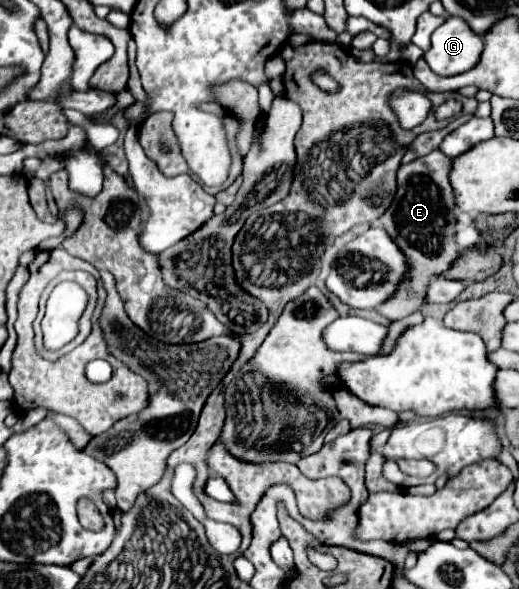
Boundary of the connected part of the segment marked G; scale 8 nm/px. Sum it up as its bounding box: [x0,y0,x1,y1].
[425,16,483,76]

